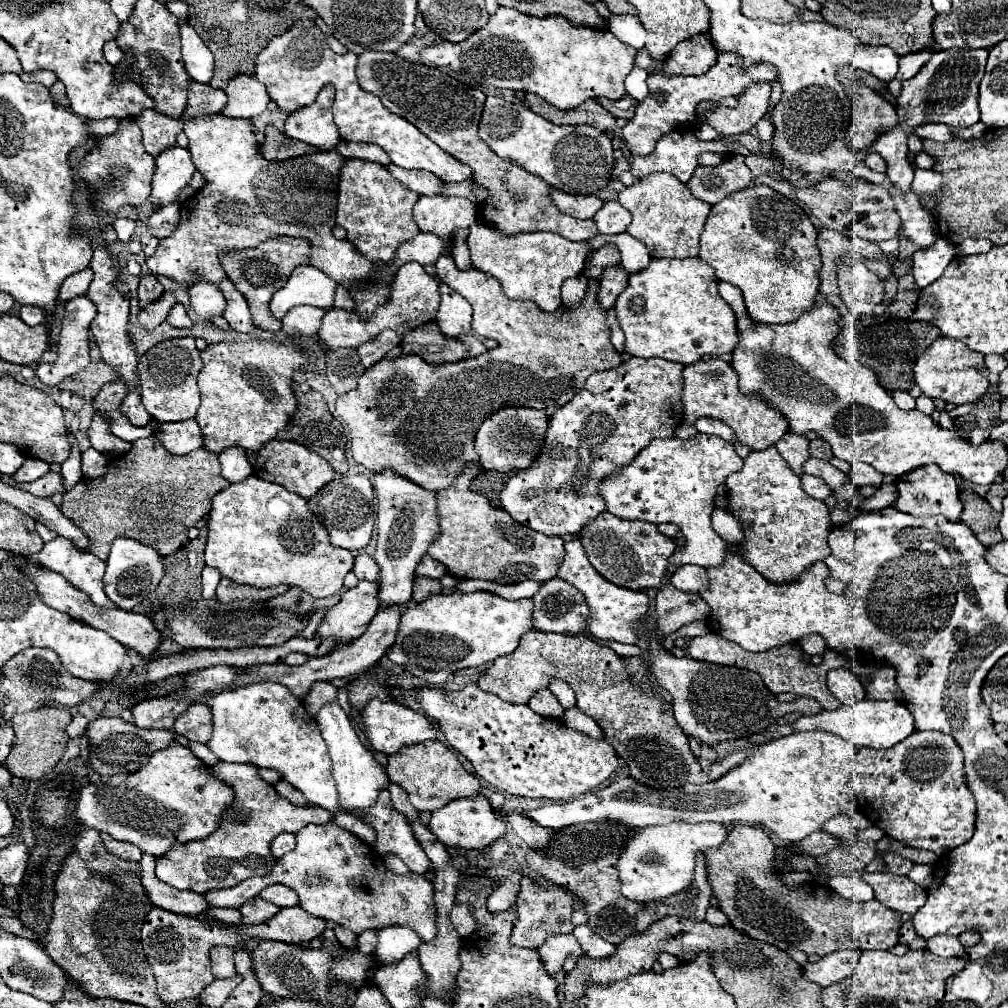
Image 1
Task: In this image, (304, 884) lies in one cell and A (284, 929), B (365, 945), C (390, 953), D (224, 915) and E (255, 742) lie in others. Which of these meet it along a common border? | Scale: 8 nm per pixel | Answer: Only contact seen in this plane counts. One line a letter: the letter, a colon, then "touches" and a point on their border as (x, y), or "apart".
A: touches (312, 913)
B: touches (366, 931)
C: touches (402, 926)
D: touches (224, 907)
E: touches (352, 833)

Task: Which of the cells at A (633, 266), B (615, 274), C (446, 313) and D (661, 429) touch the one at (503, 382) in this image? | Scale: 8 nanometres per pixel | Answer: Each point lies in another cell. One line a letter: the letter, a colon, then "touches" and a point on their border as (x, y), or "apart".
A: touches (512, 297)
B: touches (597, 296)
C: touches (463, 297)
D: touches (587, 379)

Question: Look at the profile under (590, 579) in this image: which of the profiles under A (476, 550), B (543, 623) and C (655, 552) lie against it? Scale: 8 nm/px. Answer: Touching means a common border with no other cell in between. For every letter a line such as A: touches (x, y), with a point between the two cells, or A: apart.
A: touches (562, 559)
B: touches (589, 615)
C: touches (601, 574)

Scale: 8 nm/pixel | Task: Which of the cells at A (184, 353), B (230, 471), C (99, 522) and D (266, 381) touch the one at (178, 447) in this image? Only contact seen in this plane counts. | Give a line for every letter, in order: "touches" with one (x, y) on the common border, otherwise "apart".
A: touches (173, 421)
B: apart
C: touches (172, 453)
D: touches (201, 431)

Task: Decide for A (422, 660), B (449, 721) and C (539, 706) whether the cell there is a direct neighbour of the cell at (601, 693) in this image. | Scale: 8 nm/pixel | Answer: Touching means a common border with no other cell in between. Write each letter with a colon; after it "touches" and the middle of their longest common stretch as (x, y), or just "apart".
A: touches (513, 650)
B: touches (499, 696)
C: touches (535, 692)

